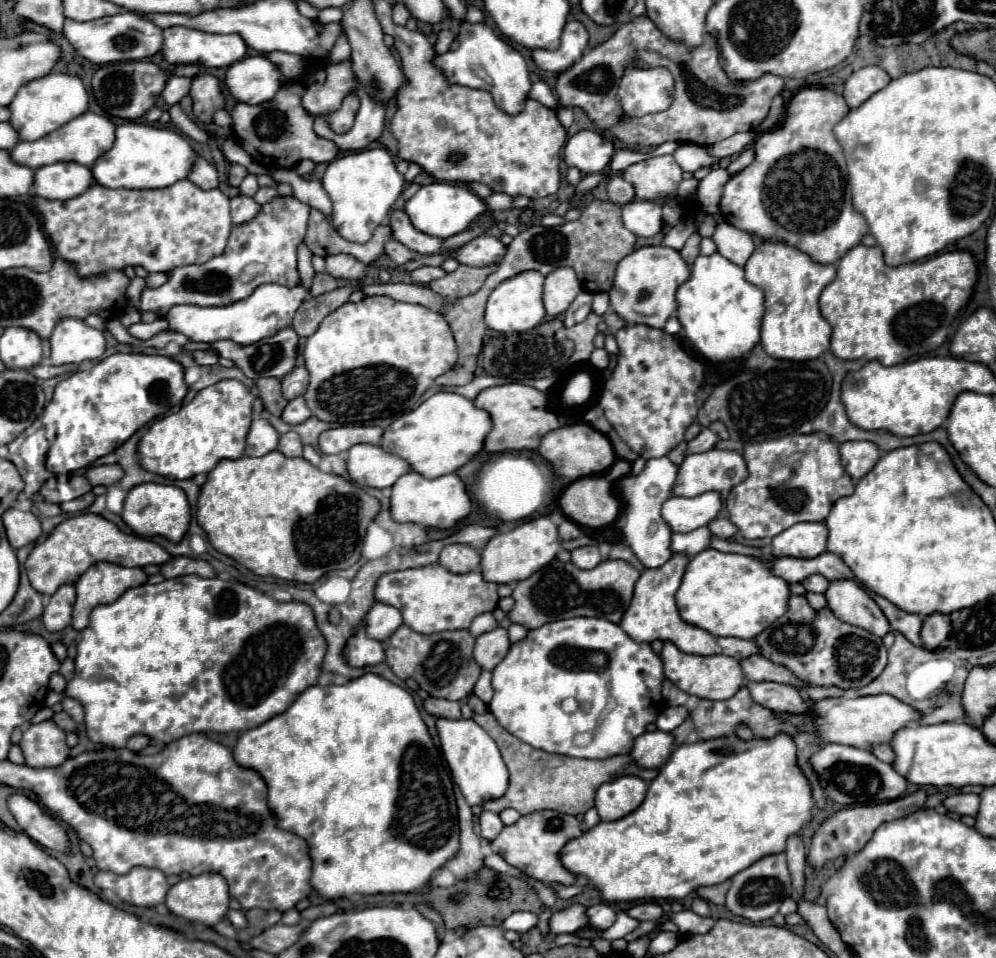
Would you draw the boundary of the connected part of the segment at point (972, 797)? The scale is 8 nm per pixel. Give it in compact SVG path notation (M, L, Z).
M955 794L955 796L949 796L943 804L949 808L949 812L955 812L959 816L977 816L979 812L977 794Z

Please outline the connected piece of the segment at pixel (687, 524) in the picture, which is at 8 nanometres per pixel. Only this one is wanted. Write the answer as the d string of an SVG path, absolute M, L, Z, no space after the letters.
M719 492L699 494L695 498L679 498L671 496L663 508L661 516L671 526L673 532L691 532L701 526L711 524L721 510L721 496Z

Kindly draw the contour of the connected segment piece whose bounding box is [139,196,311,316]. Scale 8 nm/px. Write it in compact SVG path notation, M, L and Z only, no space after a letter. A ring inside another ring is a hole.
M277 196L273 202L263 204L257 218L247 224L233 226L227 248L221 256L211 258L205 264L181 266L171 270L169 280L151 290L145 288L141 294L141 310L151 310L157 316L165 316L177 304L195 306L229 306L253 294L261 284L275 282L283 286L299 286L301 278L297 272L297 246L305 238L309 206L299 202L295 196Z

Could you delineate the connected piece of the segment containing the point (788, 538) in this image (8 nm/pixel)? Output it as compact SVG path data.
M801 522L777 534L771 552L793 558L815 558L827 550L827 526L823 522Z

